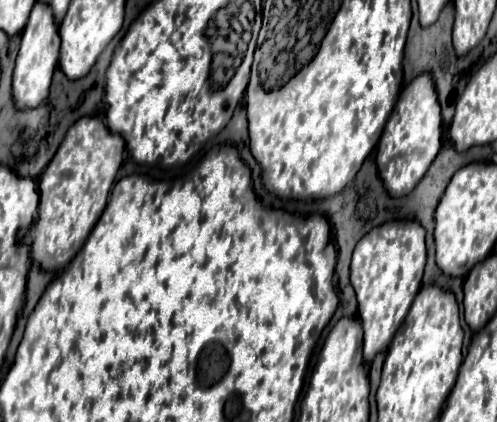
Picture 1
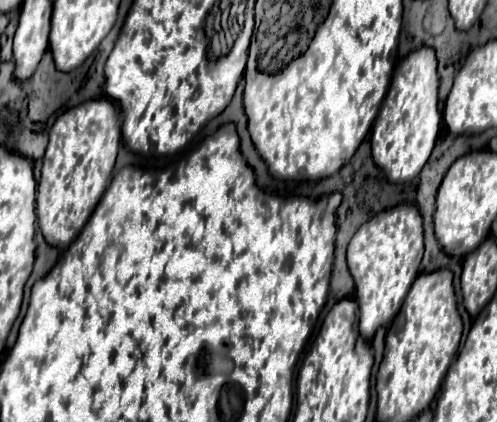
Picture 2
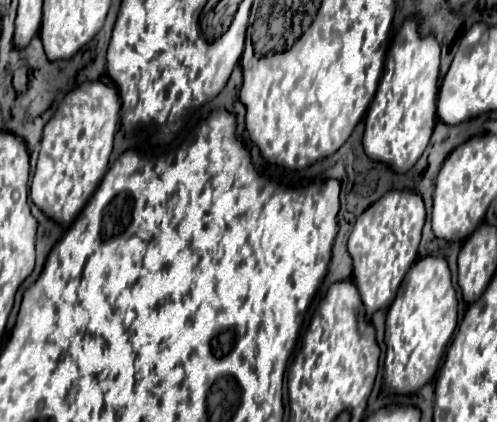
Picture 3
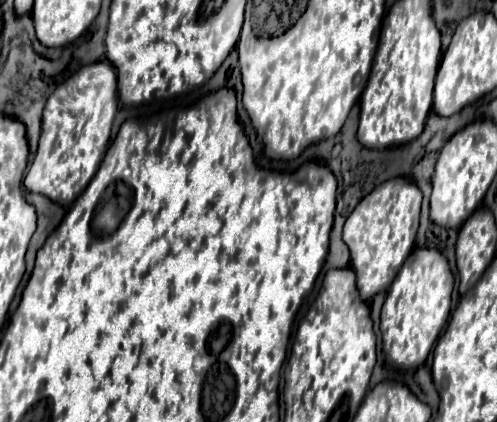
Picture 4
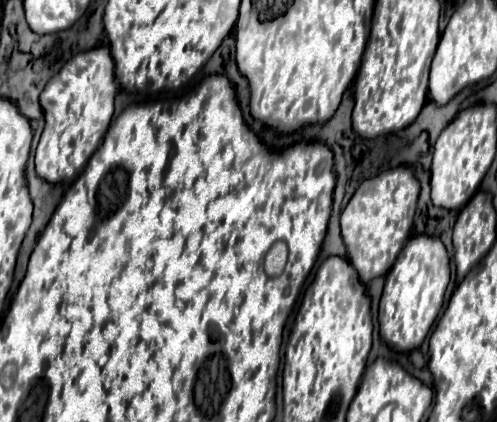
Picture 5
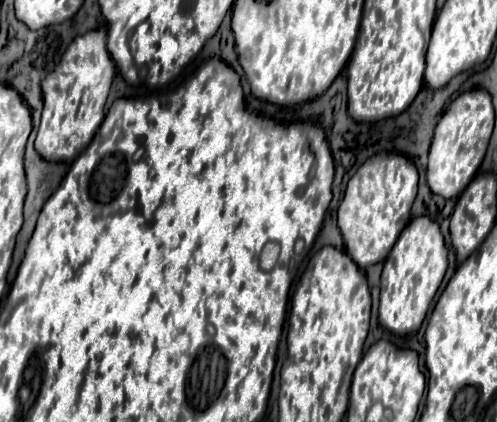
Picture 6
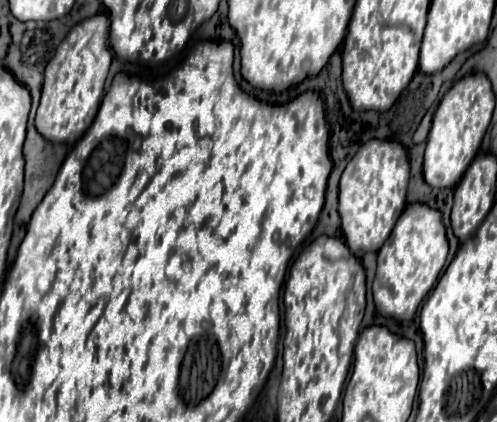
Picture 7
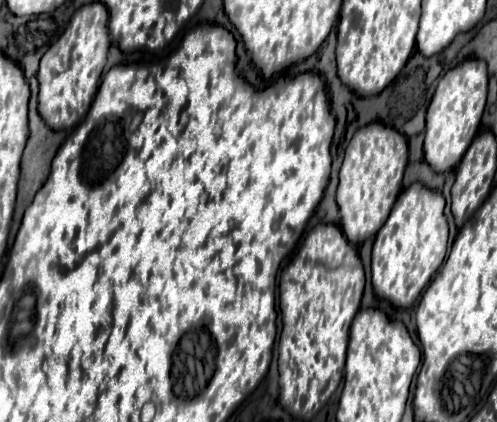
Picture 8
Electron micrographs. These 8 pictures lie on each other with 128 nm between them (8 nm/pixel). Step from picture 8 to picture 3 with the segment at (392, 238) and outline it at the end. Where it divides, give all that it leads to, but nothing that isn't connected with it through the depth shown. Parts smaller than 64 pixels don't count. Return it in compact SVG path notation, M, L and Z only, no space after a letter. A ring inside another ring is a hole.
M436 256L416 260L406 272L394 302L386 310L386 388L396 394L412 394L434 378L440 358L452 340L456 320L458 302L446 260Z

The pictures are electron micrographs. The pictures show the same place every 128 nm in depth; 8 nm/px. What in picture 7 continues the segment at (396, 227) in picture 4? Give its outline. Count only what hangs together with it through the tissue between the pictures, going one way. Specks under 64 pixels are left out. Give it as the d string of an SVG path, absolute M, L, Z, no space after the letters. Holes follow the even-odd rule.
M372 138L360 146L354 158L346 164L340 178L340 220L344 240L356 258L366 252L378 252L392 232L398 216L406 206L406 186L410 178L408 150L396 140Z

